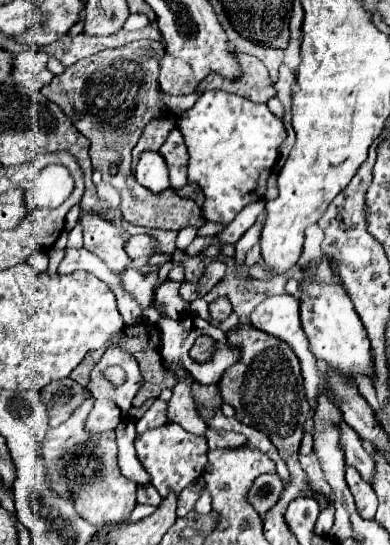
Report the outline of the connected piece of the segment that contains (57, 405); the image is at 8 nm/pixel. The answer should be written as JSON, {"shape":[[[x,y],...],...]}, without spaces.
{"shape":[[[72,378],[50,382],[46,388],[40,390],[40,396],[48,408],[52,428],[60,426],[88,398],[84,386],[76,384]]]}

